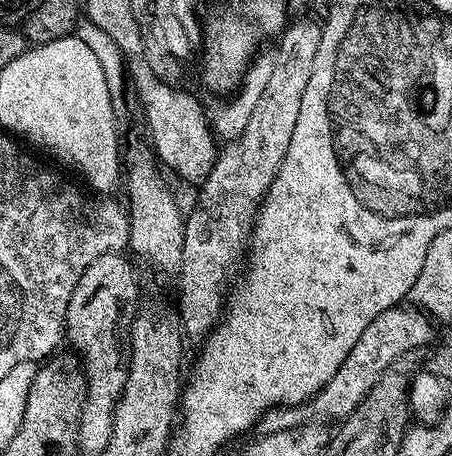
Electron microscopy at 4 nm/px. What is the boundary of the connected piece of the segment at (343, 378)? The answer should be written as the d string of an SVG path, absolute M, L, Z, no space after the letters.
M407 303L397 304L389 311L381 311L381 315L377 315L377 319L373 319L373 323L369 323L369 327L365 327L361 339L357 339L356 345L353 346L353 351L349 351L349 355L345 355L345 363L341 363L341 367L337 367L337 375L333 375L333 379L329 379L329 383L325 383L325 387L316 397L312 397L310 401L302 405L268 409L259 418L258 432L265 434L297 429L304 424L305 419L314 419L319 423L342 422L343 418L349 416L359 406L361 399L365 399L365 395L369 395L369 391L373 391L373 383L377 383L377 379L381 379L381 371L385 371L385 367L389 367L389 363L393 363L393 359L401 359L401 355L405 355L405 351L423 349L432 344L433 338L436 336L434 327L436 328L428 314Z

